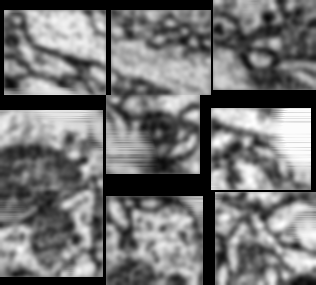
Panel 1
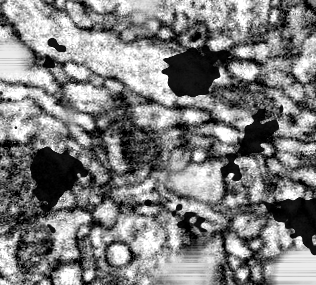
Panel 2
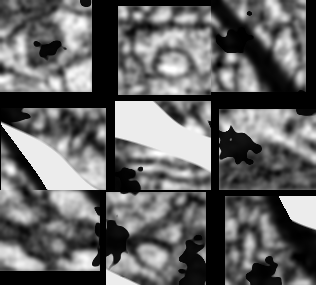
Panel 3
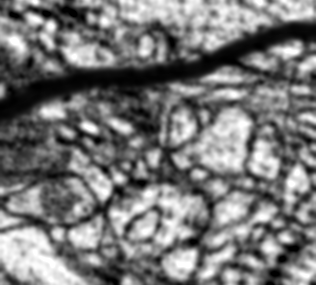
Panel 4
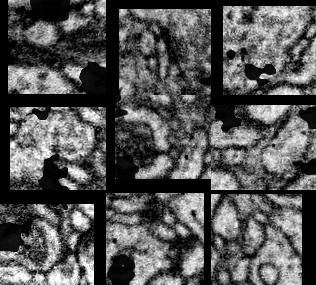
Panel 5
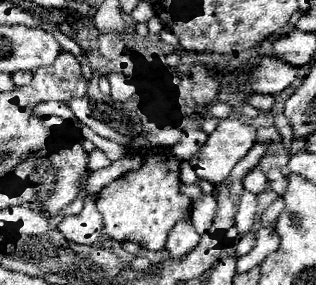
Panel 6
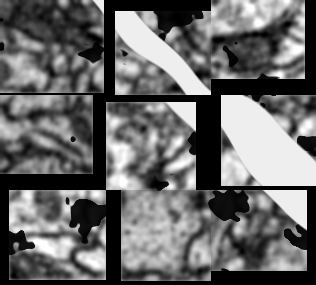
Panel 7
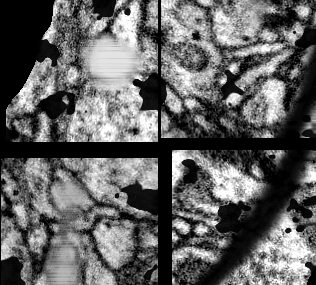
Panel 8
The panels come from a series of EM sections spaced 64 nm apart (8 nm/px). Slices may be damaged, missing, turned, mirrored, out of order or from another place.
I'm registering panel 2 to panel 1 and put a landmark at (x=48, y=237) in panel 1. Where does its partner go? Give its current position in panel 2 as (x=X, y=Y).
(x=29, y=253)

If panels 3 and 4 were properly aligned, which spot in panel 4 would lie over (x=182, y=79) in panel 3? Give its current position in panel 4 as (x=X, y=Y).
(x=134, y=249)

